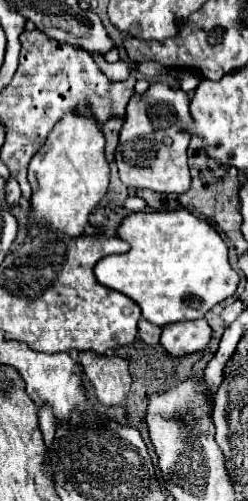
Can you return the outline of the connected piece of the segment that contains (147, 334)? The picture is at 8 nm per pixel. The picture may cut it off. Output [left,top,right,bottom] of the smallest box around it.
[138,319,160,345]

